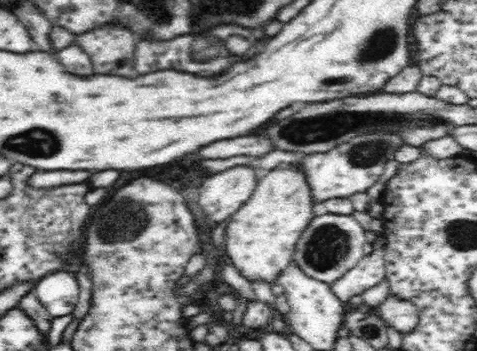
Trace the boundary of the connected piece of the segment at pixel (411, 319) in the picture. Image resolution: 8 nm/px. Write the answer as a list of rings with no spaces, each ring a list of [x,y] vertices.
[[[391,297],[388,298],[379,309],[379,318],[398,335],[408,335],[417,332],[420,325],[419,313],[415,305],[398,303]]]

